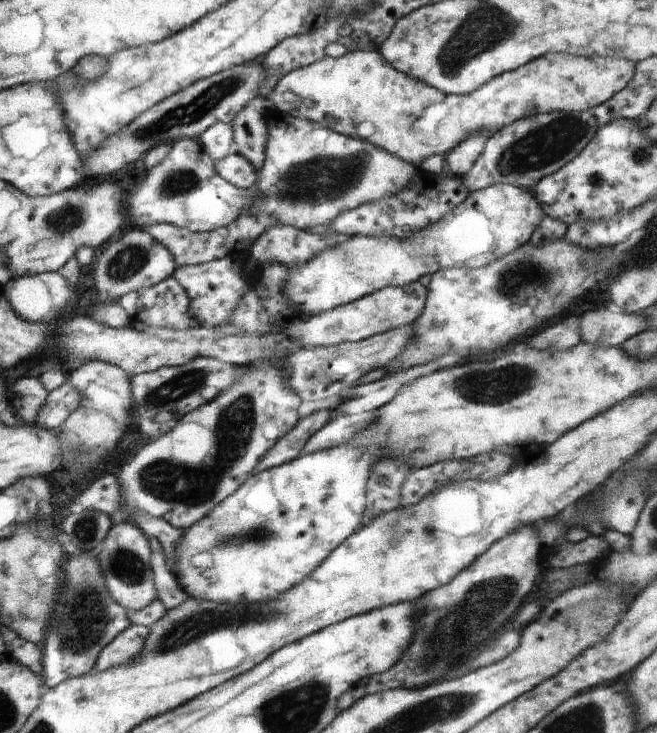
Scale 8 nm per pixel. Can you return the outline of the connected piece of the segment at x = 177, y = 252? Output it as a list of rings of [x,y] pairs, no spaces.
[[[156,223],[146,228],[150,236],[165,246],[173,254],[177,266],[201,265],[216,259],[224,258],[228,252],[225,247],[226,227],[220,227],[208,232],[192,232],[187,228],[180,228],[170,223]]]

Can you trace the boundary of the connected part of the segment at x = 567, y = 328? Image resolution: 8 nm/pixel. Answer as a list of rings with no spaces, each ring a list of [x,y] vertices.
[[[571,316],[557,324],[544,328],[526,340],[534,350],[565,351],[570,350],[581,341],[581,317]]]

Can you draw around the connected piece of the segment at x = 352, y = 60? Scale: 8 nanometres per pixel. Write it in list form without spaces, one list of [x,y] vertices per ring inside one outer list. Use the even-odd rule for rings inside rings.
[[[358,49],[333,59],[324,56],[310,66],[291,70],[273,88],[270,100],[280,114],[306,119],[328,130],[364,139],[381,149],[395,154],[403,161],[418,168],[429,156],[446,156],[455,146],[474,133],[487,133],[490,138],[495,132],[510,126],[520,118],[554,112],[581,113],[606,102],[620,92],[633,79],[635,62],[618,57],[595,56],[575,57],[568,53],[548,53],[527,62],[519,69],[499,74],[482,84],[470,94],[444,94],[422,81],[396,70],[378,50]]]

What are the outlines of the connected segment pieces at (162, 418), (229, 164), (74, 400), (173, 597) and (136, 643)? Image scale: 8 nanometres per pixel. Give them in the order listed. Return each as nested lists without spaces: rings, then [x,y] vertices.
[[[198,357],[188,361],[186,365],[180,365],[179,367],[160,367],[149,373],[134,375],[130,378],[131,393],[133,396],[132,408],[136,422],[139,423],[140,430],[142,430],[146,436],[149,436],[150,439],[157,439],[159,436],[172,430],[186,413],[192,412],[199,406],[214,400],[222,391],[225,391],[237,383],[248,370],[248,365],[234,366],[230,363],[220,362],[218,359]]]
[[[238,153],[226,155],[220,162],[215,162],[215,167],[224,180],[241,189],[250,189],[259,178],[257,168]]]
[[[67,380],[49,393],[45,405],[40,409],[36,424],[46,429],[59,429],[61,424],[79,406],[81,396],[72,383]]]
[[[150,537],[149,545],[156,596],[169,611],[182,605],[190,596],[185,590],[182,590],[174,574],[172,574],[172,570],[167,567],[161,542],[157,538]]]
[[[130,625],[118,636],[107,644],[96,659],[94,668],[98,671],[108,670],[110,667],[129,663],[143,649],[145,638],[148,636],[149,628],[142,625]]]

